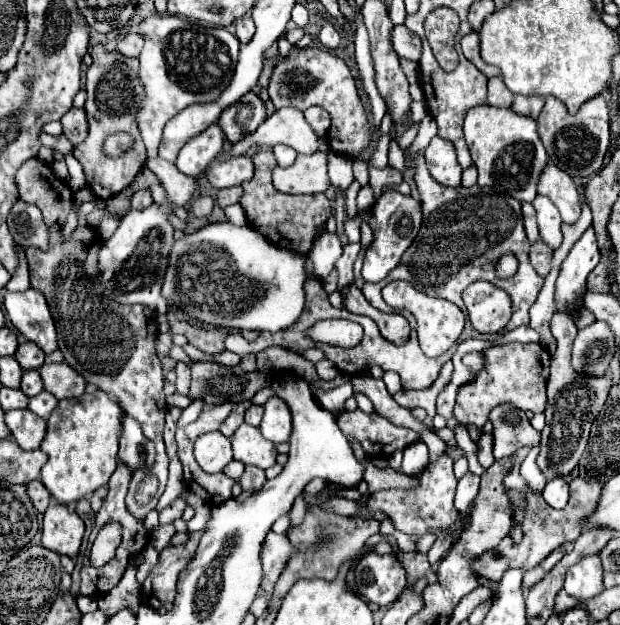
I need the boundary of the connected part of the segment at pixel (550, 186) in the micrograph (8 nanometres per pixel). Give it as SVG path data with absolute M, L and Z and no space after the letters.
M554 164L544 168L538 182L538 194L544 194L554 202L564 224L574 224L580 218L580 196L576 186L572 178Z

